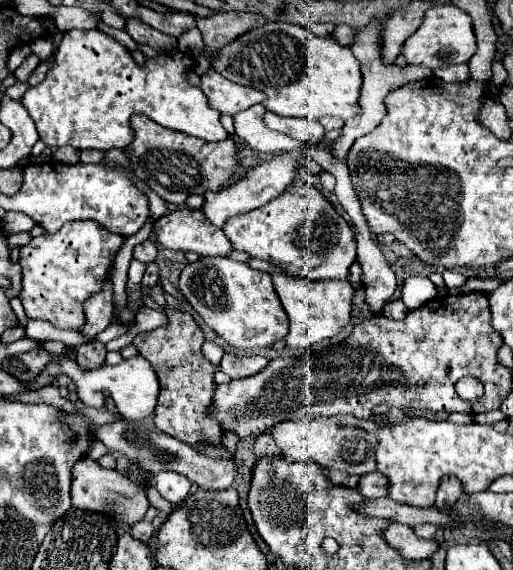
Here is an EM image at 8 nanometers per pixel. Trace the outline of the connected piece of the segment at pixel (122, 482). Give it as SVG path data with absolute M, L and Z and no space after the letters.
M85 456L83 460L77 460L75 468L71 468L71 502L75 508L111 514L115 518L115 524L125 532L129 532L129 528L135 522L139 522L149 508L147 494L139 486L129 482L127 476L117 470L101 468L89 456Z

